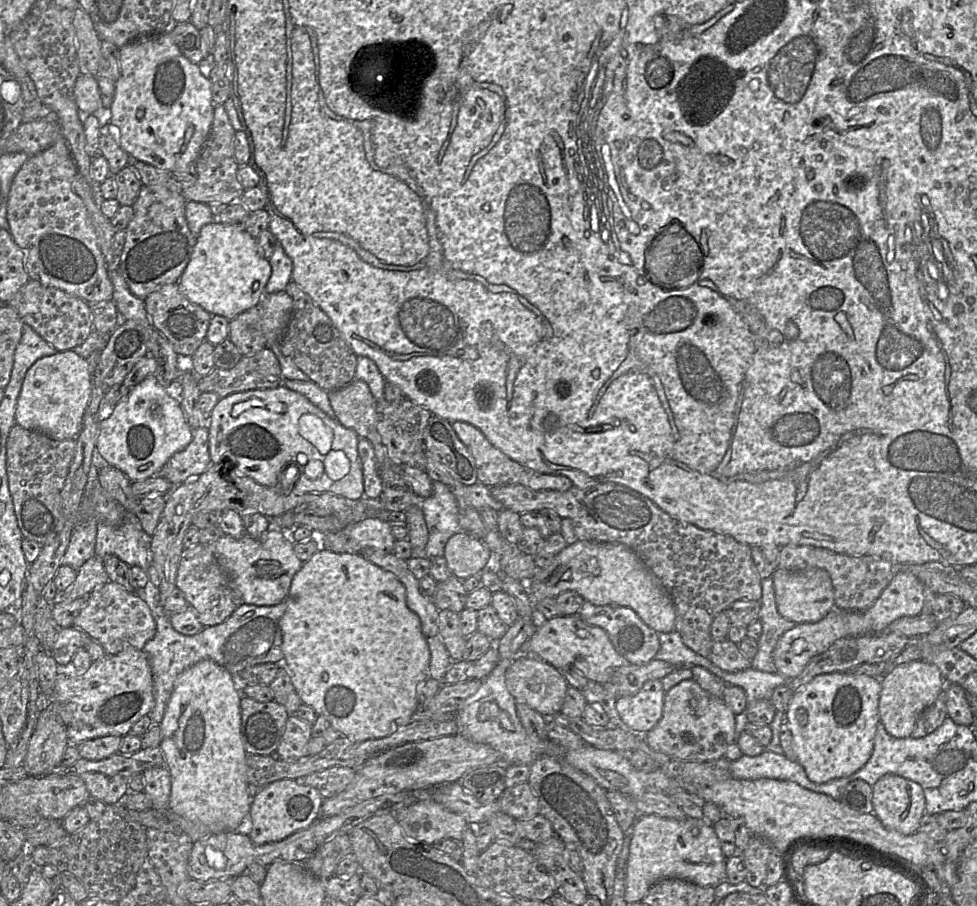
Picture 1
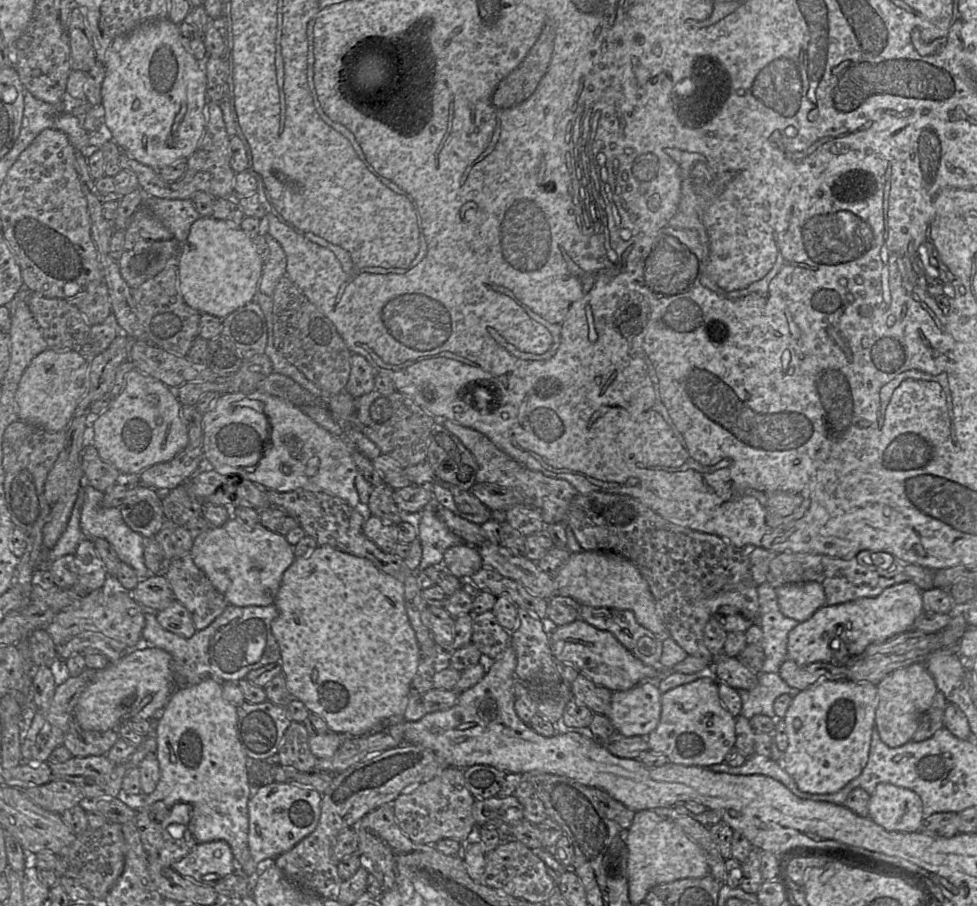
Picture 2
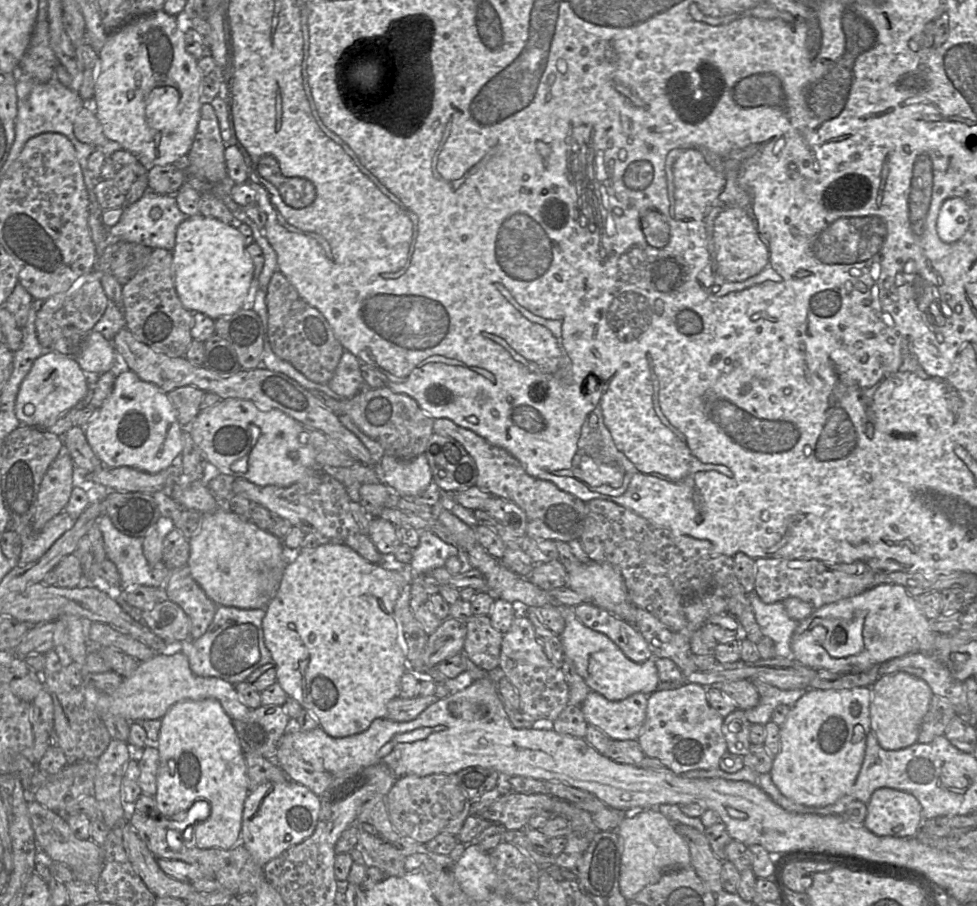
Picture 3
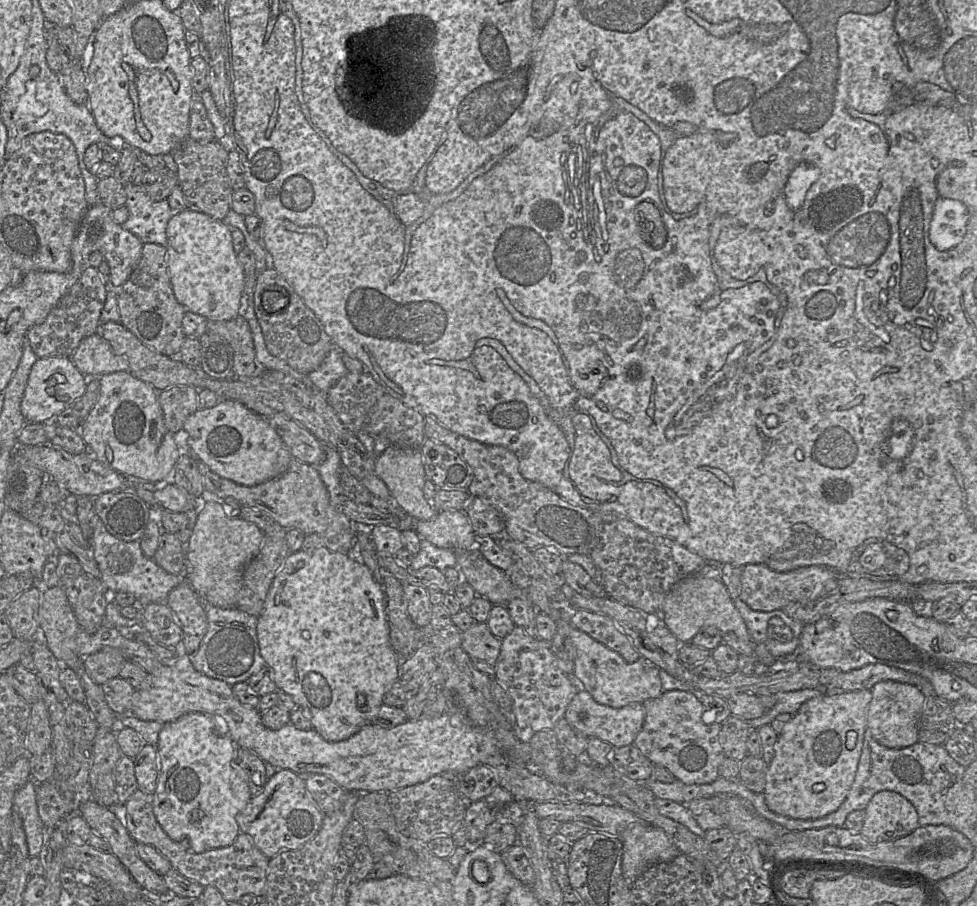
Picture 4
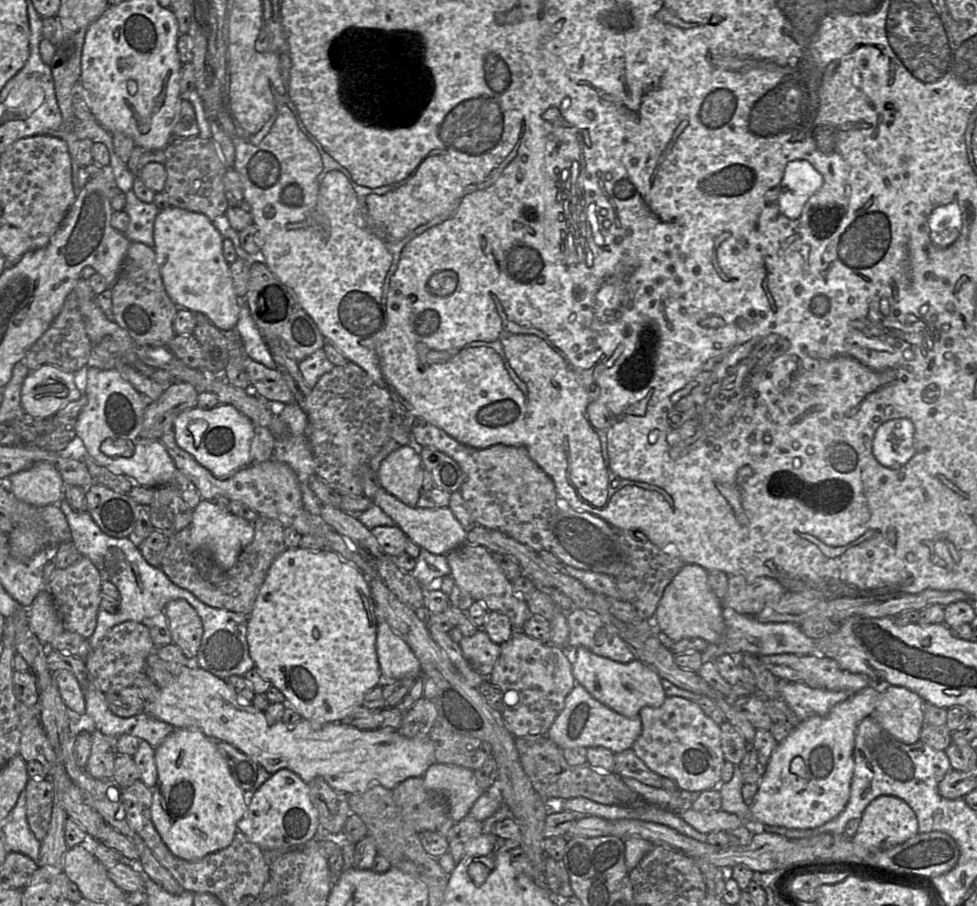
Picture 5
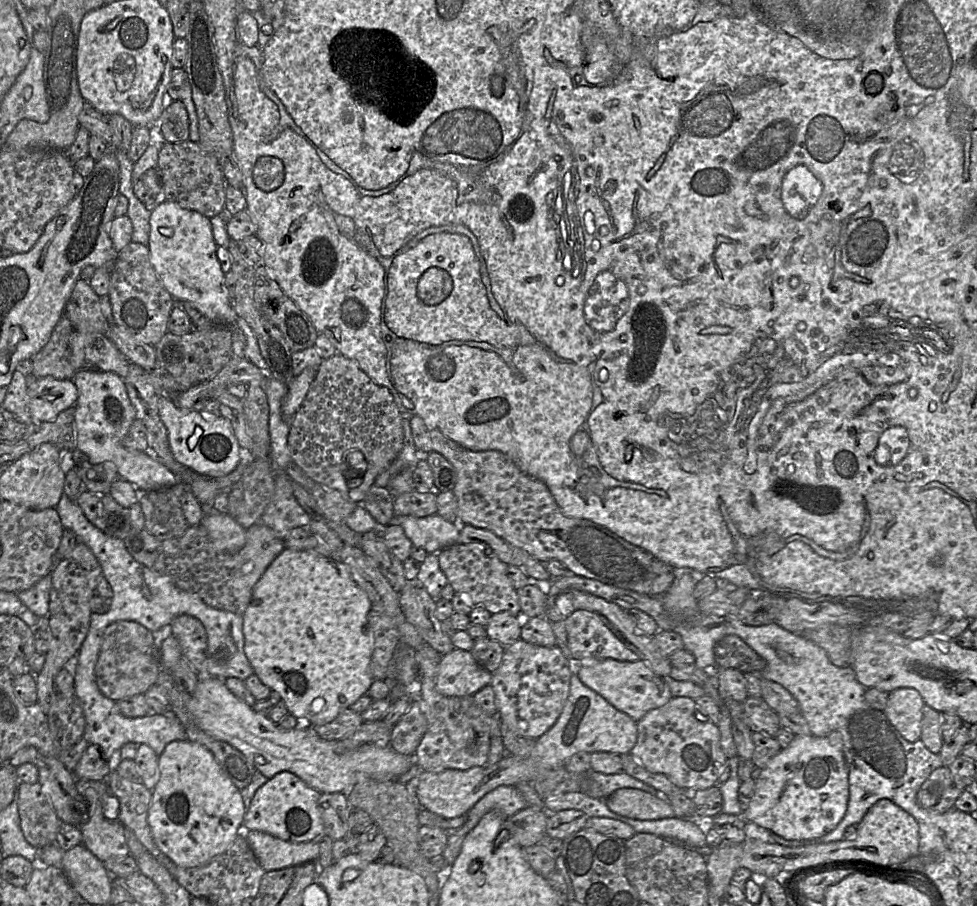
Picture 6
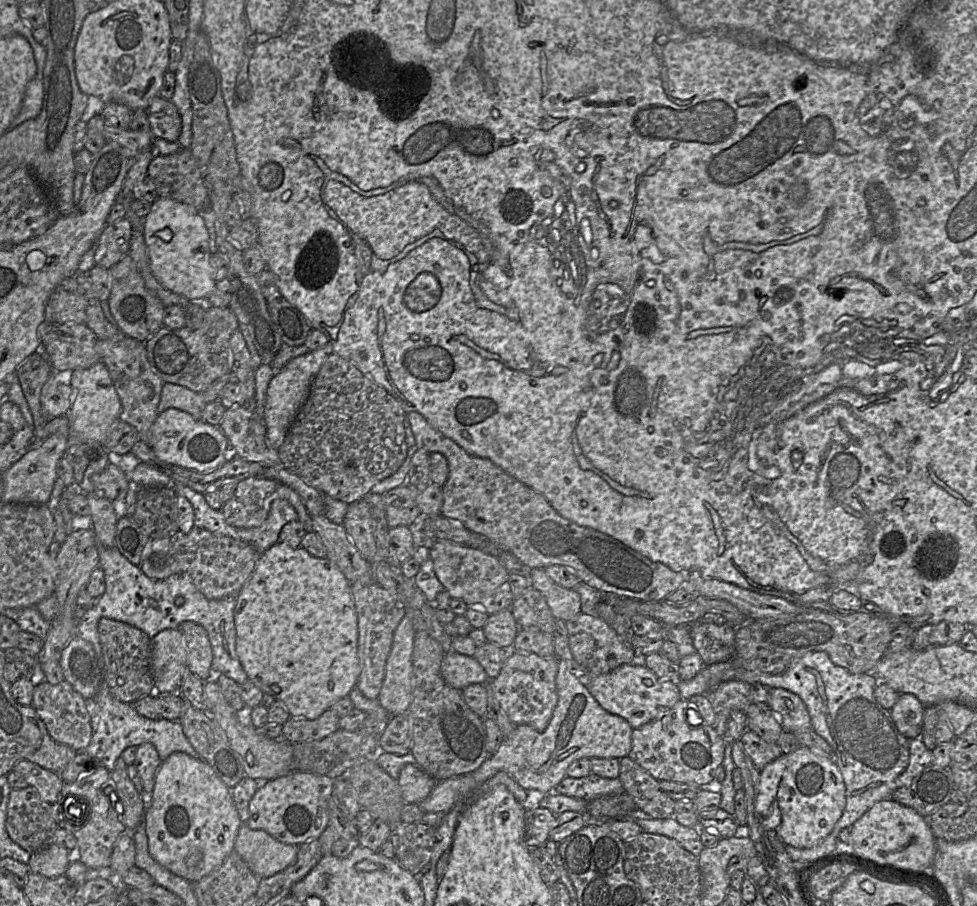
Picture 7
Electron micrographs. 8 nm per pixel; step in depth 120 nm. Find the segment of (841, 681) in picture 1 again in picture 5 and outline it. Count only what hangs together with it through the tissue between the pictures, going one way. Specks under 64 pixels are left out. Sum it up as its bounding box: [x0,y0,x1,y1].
[750,686,880,829]

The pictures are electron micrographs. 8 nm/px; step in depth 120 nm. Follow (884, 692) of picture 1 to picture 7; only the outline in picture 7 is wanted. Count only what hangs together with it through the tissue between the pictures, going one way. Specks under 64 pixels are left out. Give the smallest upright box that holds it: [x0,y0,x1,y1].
[891,693,925,738]

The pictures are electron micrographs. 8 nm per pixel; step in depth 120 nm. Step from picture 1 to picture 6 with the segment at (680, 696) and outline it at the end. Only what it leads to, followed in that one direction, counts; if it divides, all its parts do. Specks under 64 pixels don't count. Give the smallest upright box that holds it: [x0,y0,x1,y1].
[631,697,726,790]

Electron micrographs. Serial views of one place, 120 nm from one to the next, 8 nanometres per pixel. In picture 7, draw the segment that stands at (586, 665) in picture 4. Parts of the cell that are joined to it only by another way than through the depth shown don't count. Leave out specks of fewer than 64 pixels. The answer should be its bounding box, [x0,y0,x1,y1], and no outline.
[586,660,681,728]

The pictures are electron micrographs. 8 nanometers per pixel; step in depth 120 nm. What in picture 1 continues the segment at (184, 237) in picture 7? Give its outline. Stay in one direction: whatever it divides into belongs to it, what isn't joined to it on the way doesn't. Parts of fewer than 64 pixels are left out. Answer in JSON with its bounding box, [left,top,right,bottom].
[177,221,270,320]

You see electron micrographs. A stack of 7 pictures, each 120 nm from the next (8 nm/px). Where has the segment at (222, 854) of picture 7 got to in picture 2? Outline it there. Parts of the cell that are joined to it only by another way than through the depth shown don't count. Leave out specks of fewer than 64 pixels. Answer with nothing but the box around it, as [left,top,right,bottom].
[139,678,257,874]

